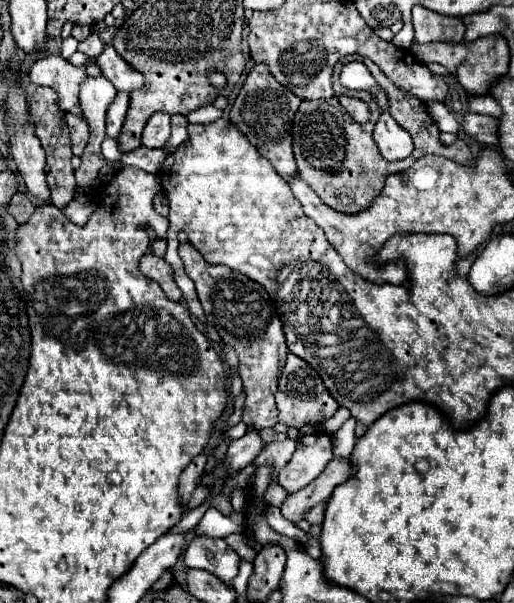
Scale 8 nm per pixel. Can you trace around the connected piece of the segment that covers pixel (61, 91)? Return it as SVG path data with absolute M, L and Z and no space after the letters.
M47 55L31 67L29 79L33 85L47 85L57 91L57 105L63 113L81 115L79 85L87 77L83 67L75 67L61 55Z

